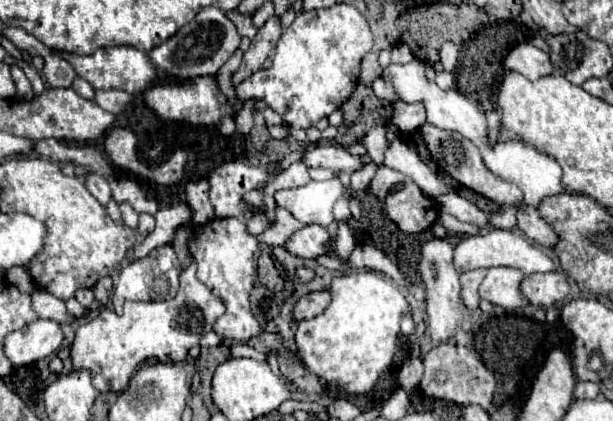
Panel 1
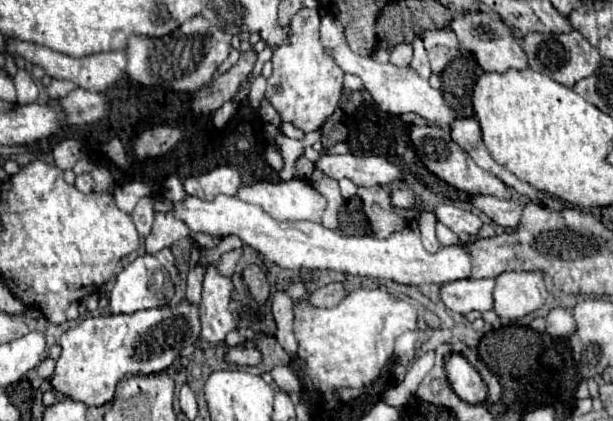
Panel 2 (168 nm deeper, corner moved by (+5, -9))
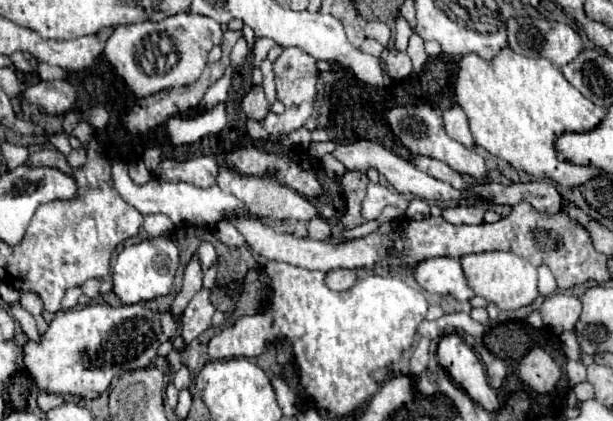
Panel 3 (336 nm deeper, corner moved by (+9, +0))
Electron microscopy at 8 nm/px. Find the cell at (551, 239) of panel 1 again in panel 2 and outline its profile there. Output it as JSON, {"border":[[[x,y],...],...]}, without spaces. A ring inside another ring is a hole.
{"border":[[[474,195],[472,203],[486,213],[496,225],[504,229],[516,229],[522,217],[522,207],[516,201],[500,201],[490,195]]]}

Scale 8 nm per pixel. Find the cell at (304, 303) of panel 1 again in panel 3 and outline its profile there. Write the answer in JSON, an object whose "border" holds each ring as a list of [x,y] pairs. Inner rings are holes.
{"border":[[[334,270],[328,272],[326,276],[326,284],[332,290],[348,290],[352,288],[356,282],[356,270]]]}

